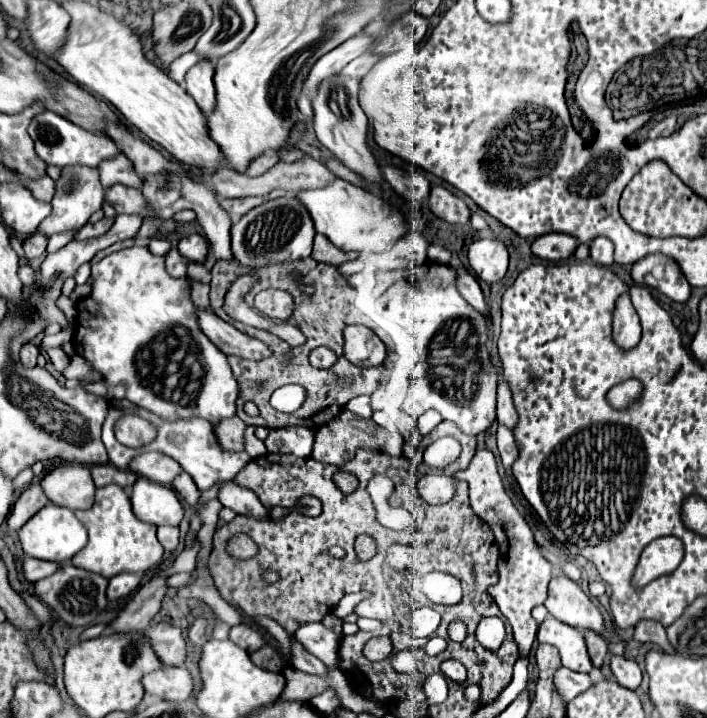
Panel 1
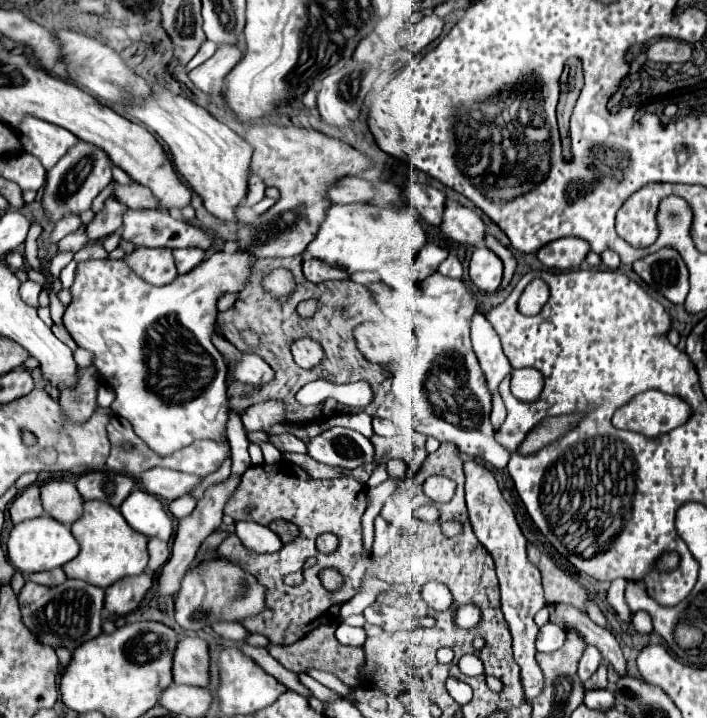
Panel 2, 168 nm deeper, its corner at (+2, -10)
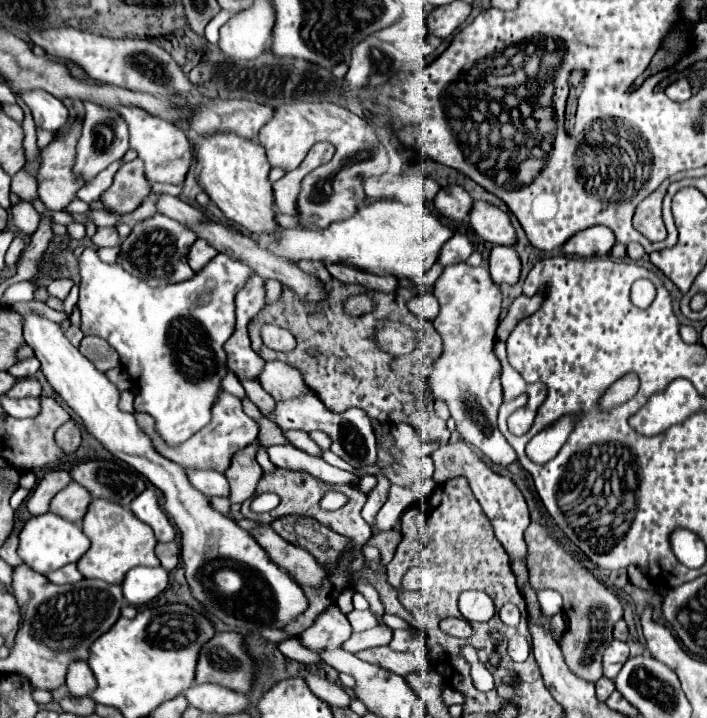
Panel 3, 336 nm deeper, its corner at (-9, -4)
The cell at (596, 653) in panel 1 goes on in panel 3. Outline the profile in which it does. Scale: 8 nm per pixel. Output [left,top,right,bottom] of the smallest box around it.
[596,678,616,700]

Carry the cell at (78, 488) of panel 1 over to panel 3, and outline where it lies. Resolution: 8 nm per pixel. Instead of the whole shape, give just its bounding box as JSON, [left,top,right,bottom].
[50,482,92,522]

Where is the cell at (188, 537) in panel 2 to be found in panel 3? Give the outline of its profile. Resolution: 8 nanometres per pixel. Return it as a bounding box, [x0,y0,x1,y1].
[224,444,262,502]

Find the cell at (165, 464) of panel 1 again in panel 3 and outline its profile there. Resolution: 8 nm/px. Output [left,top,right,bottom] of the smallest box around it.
[186,470,228,496]

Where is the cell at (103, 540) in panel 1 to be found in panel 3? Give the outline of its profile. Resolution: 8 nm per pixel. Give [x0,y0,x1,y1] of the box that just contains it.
[78,500,160,584]

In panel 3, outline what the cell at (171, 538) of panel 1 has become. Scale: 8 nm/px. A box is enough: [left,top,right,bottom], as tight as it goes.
[156,542,180,572]

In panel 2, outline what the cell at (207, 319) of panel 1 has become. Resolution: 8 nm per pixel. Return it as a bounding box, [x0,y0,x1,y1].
[233,354,275,388]

